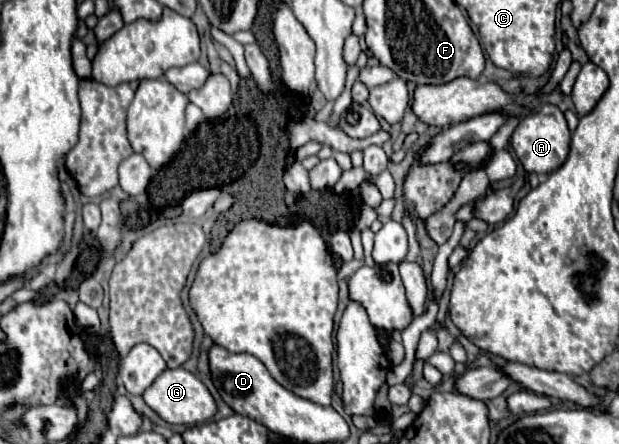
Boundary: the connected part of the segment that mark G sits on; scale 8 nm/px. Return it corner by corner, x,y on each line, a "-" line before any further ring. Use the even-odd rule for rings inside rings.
177,367
177,369
165,369
155,383
143,393
145,403
167,423
171,425
199,425
211,419
217,411
215,401
207,387
189,371

